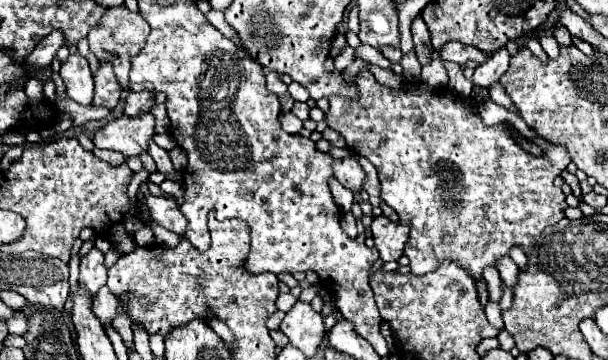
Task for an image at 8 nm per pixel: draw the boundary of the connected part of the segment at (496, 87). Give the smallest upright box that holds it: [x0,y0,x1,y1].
[488,82,512,108]

